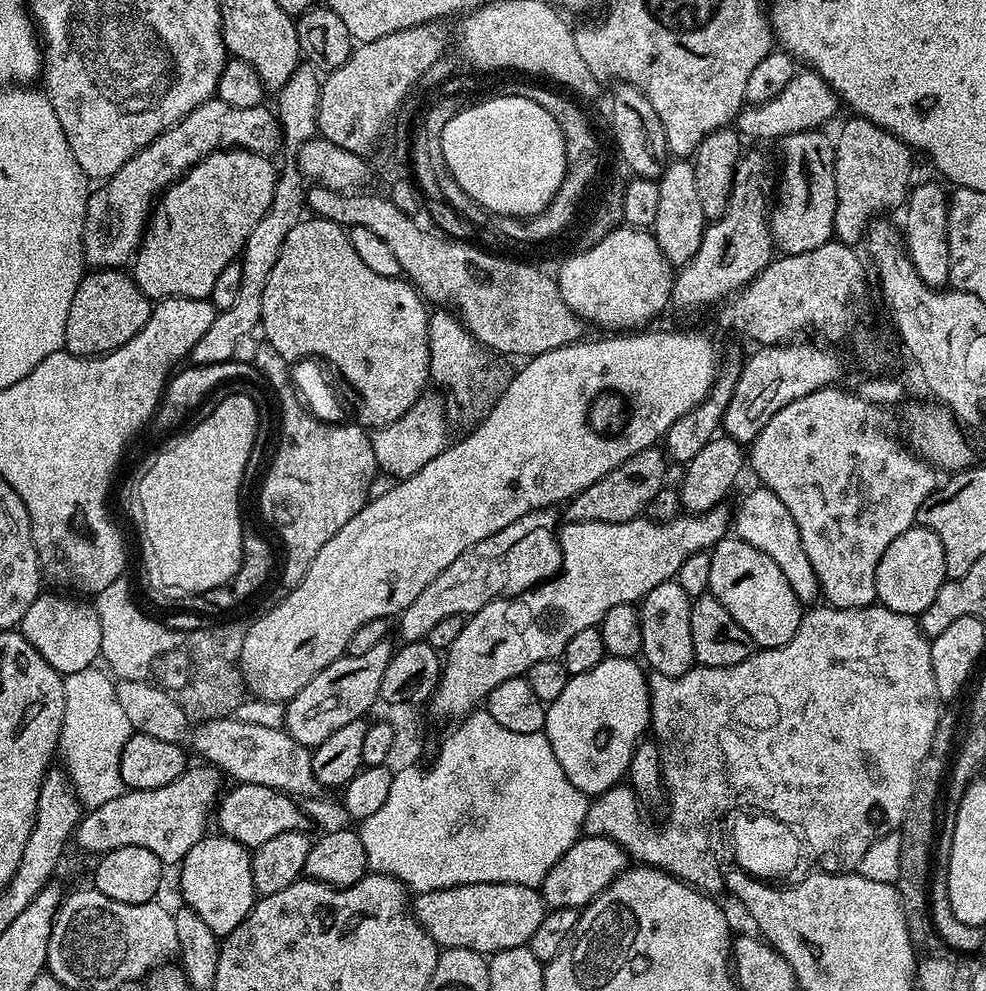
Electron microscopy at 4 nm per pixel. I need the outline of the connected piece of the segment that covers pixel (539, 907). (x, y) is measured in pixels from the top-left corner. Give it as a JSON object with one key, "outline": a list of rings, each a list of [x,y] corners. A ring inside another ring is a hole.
{"outline":[[[526,884],[450,886],[419,893],[414,900],[416,921],[441,949],[461,948],[485,954],[525,947],[534,930],[542,926],[545,911],[541,893]]]}

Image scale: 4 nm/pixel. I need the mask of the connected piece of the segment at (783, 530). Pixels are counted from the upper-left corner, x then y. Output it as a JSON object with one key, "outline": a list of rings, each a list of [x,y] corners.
{"outline":[[[756,486],[756,489],[741,502],[740,509],[734,512],[734,532],[739,539],[754,546],[754,550],[762,550],[762,554],[778,562],[778,570],[786,574],[786,582],[790,582],[790,590],[794,590],[801,605],[812,606],[821,599],[820,583],[815,576],[814,567],[806,556],[794,518],[786,506],[782,506],[782,498],[778,498],[769,488]]]}

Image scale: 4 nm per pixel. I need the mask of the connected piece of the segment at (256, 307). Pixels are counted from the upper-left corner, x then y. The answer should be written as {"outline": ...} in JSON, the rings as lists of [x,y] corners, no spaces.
{"outline":[[[292,166],[292,168],[281,167],[276,178],[274,198],[270,202],[270,210],[266,210],[266,214],[262,214],[262,222],[258,222],[258,226],[254,226],[254,230],[250,230],[250,238],[238,260],[242,266],[242,287],[238,290],[238,299],[234,301],[234,306],[217,311],[210,330],[206,330],[206,334],[202,334],[202,338],[198,338],[198,342],[194,342],[190,353],[192,364],[227,364],[235,357],[232,355],[239,350],[240,343],[251,337],[254,326],[260,324],[262,294],[266,290],[266,282],[270,279],[270,270],[274,270],[274,262],[278,262],[278,254],[282,254],[286,234],[290,234],[290,230],[294,230],[294,226],[298,226],[298,222],[305,219],[307,202],[308,188],[304,173],[296,166]]]}

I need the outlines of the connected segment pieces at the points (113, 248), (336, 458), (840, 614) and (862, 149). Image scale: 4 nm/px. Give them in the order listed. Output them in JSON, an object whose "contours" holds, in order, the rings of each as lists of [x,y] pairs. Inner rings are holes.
{"contours":[[[[219,98],[208,100],[202,106],[190,110],[186,118],[182,118],[172,128],[167,128],[154,142],[150,142],[130,162],[126,162],[113,176],[99,185],[100,188],[88,197],[88,209],[84,219],[84,263],[89,269],[102,268],[123,269],[136,255],[140,241],[144,238],[144,230],[150,215],[150,206],[155,205],[164,189],[176,183],[186,175],[202,158],[221,148],[244,148],[248,152],[272,154],[276,147],[281,147],[282,129],[277,113],[268,106],[230,106],[230,102],[222,102]]],[[[267,342],[257,344],[254,351],[255,371],[259,375],[261,372],[268,379],[269,386],[276,391],[276,396],[280,399],[280,412],[284,415],[280,420],[280,445],[264,476],[264,485],[260,488],[260,512],[272,523],[273,530],[284,543],[285,585],[295,586],[302,582],[306,570],[310,570],[318,550],[322,550],[322,546],[326,546],[326,542],[330,542],[330,538],[334,538],[334,534],[338,534],[342,526],[346,526],[346,522],[354,518],[354,514],[361,512],[373,495],[372,483],[378,477],[374,446],[371,435],[359,423],[328,423],[313,416],[302,403],[293,384],[289,361],[284,360],[282,354],[274,350],[274,346]]],[[[821,606],[809,607],[807,611],[801,615],[798,630],[794,634],[794,638],[790,638],[790,642],[786,642],[777,648],[760,648],[759,650],[753,651],[752,656],[750,658],[746,658],[746,662],[738,662],[734,666],[722,666],[721,668],[702,668],[699,666],[693,666],[690,671],[686,674],[682,674],[681,676],[667,676],[666,674],[652,672],[651,675],[648,676],[648,689],[650,690],[650,698],[652,699],[652,723],[650,725],[650,732],[656,743],[660,745],[660,753],[662,754],[662,774],[664,775],[664,790],[666,793],[666,809],[668,808],[668,817],[665,818],[664,825],[662,825],[661,828],[655,828],[655,826],[643,816],[645,813],[642,811],[642,805],[640,801],[636,799],[636,793],[632,791],[631,787],[617,786],[610,790],[606,790],[589,803],[588,813],[584,819],[584,832],[589,836],[605,836],[608,839],[612,839],[615,843],[621,845],[633,861],[639,862],[641,865],[660,868],[663,872],[669,872],[671,876],[675,876],[677,880],[683,880],[685,884],[691,884],[693,888],[705,894],[716,894],[716,891],[718,891],[719,888],[723,889],[725,887],[726,880],[722,875],[722,872],[720,876],[720,863],[722,862],[721,857],[719,855],[708,856],[708,851],[714,847],[712,839],[710,838],[712,816],[716,816],[716,812],[720,812],[720,804],[736,804],[736,800],[740,800],[740,796],[744,796],[744,800],[752,800],[752,804],[764,804],[764,808],[772,808],[772,812],[776,812],[776,816],[784,816],[784,820],[792,820],[792,824],[800,824],[800,828],[804,828],[804,832],[808,832],[808,836],[820,836],[820,852],[824,852],[824,856],[828,856],[828,860],[823,865],[825,869],[835,869],[837,872],[851,872],[859,869],[862,854],[866,854],[866,850],[870,850],[870,846],[874,846],[874,842],[878,838],[882,838],[886,834],[897,831],[900,827],[900,823],[904,820],[904,815],[908,809],[908,803],[912,800],[912,791],[916,785],[916,775],[920,769],[922,758],[926,758],[926,754],[930,750],[932,741],[937,739],[938,736],[936,727],[940,724],[940,707],[942,707],[942,701],[938,694],[936,679],[934,678],[932,646],[929,637],[924,635],[924,629],[920,627],[920,622],[917,617],[898,614],[894,610],[890,610],[883,606],[873,606],[871,608],[820,607]]],[[[853,115],[840,128],[840,137],[835,137],[836,166],[836,210],[835,210],[835,239],[841,244],[859,245],[867,237],[868,227],[872,221],[888,214],[891,208],[899,209],[908,199],[912,180],[913,149],[908,147],[892,132],[887,132],[882,126],[870,122],[864,116]]]]}

